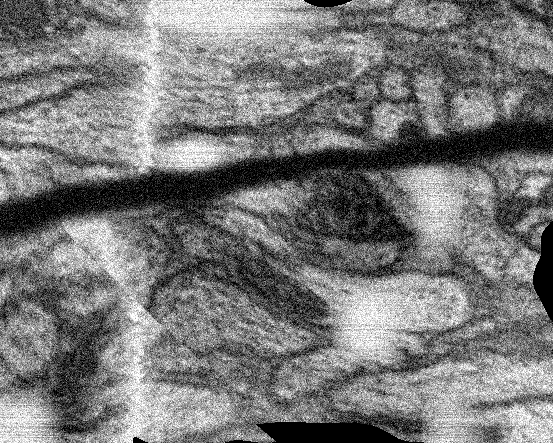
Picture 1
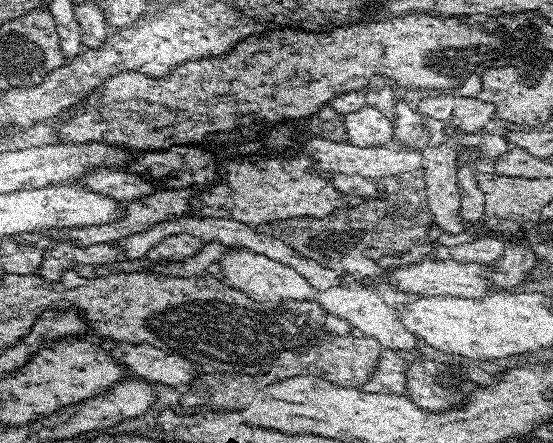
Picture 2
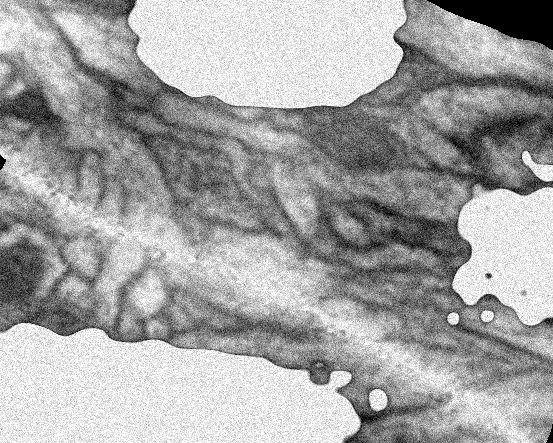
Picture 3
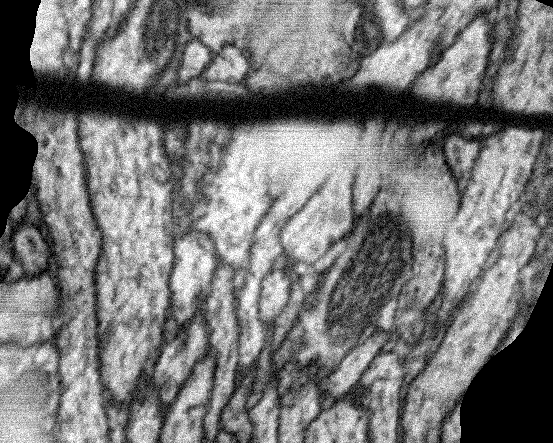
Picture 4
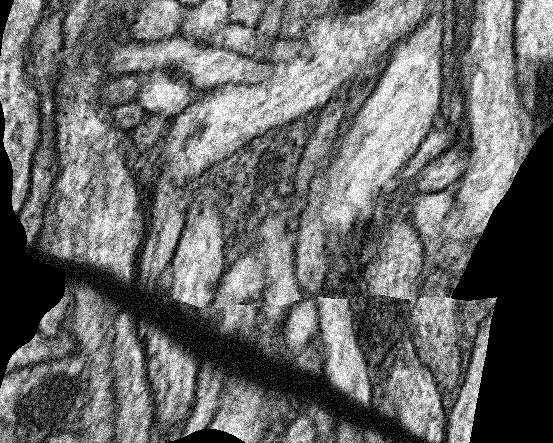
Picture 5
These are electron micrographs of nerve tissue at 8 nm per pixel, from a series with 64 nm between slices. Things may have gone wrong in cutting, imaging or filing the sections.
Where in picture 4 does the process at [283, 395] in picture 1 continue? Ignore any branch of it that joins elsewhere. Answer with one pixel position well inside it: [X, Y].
[460, 153]

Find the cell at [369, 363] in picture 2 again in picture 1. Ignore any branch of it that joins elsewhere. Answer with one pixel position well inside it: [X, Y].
[200, 311]

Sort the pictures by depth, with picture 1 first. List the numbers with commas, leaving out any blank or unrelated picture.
1, 5, 3, 4, 2

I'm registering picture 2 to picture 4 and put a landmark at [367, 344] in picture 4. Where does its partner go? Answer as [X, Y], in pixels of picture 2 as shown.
[164, 361]

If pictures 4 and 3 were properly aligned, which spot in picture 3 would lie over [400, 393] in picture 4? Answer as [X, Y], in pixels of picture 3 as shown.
[467, 83]

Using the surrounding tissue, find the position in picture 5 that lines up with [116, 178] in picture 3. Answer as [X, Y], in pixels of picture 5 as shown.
[284, 77]

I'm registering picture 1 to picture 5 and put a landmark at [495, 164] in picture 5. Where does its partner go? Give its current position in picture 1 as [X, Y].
[405, 393]

